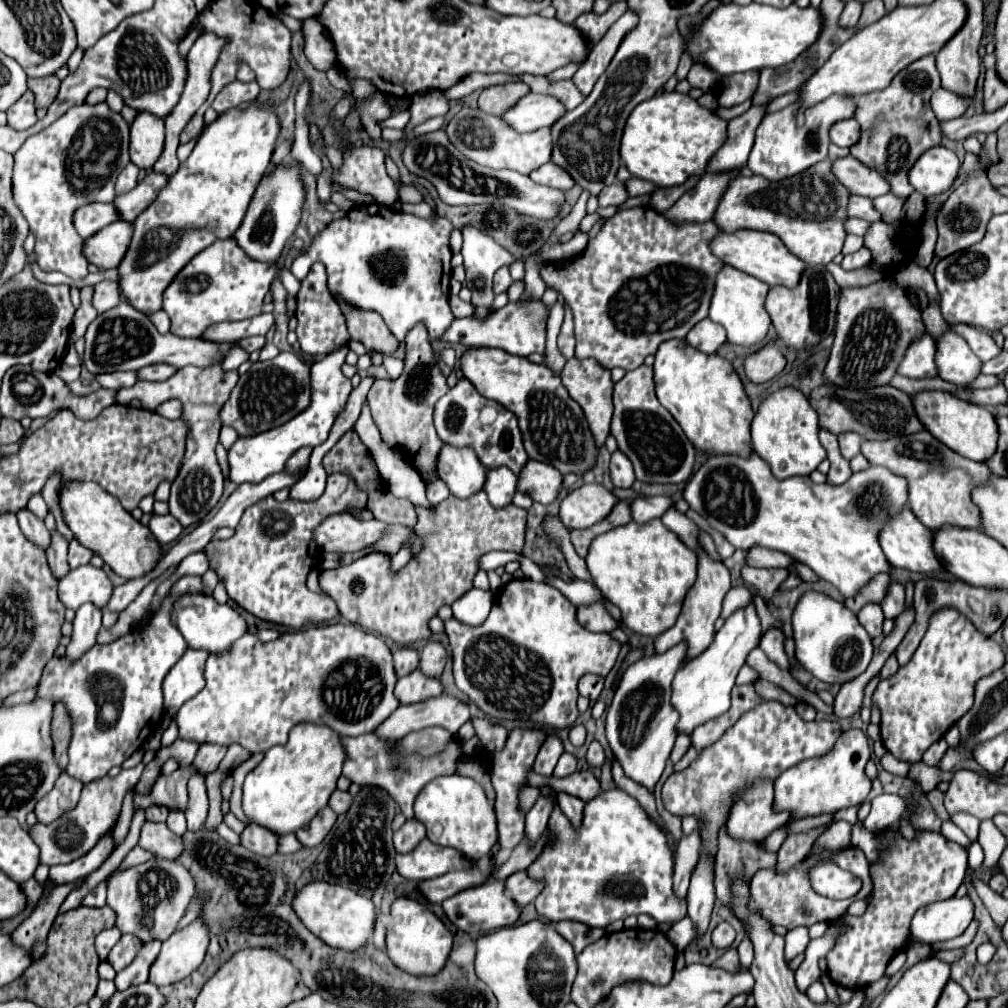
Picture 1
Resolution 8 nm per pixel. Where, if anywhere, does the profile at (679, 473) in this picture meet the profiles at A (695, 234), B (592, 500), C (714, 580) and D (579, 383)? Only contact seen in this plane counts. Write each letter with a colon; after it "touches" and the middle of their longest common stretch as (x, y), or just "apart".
A: touches (635, 368)
B: apart
C: apart
D: touches (612, 409)

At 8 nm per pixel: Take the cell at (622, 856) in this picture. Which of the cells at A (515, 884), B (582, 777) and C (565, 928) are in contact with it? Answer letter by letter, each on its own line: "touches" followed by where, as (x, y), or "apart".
A: touches (535, 880)
B: touches (592, 798)
C: touches (579, 922)

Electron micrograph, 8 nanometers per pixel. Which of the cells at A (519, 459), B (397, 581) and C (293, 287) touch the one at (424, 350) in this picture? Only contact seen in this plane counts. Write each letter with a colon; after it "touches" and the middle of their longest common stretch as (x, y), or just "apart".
A: touches (433, 417)
B: touches (441, 502)
C: apart

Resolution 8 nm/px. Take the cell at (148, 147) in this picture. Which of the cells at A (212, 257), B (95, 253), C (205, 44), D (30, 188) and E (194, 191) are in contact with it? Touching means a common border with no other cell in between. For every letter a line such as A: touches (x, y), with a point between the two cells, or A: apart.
A: apart
B: apart
C: touches (163, 145)
D: touches (129, 143)
E: apart

